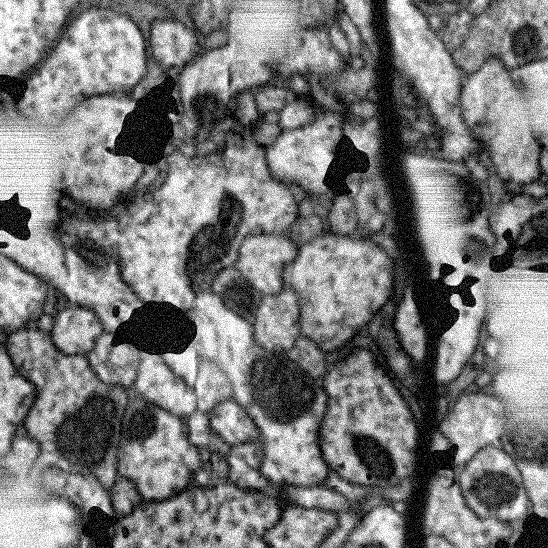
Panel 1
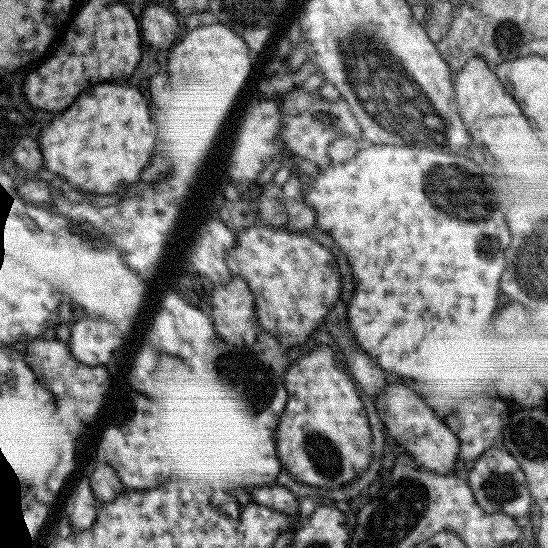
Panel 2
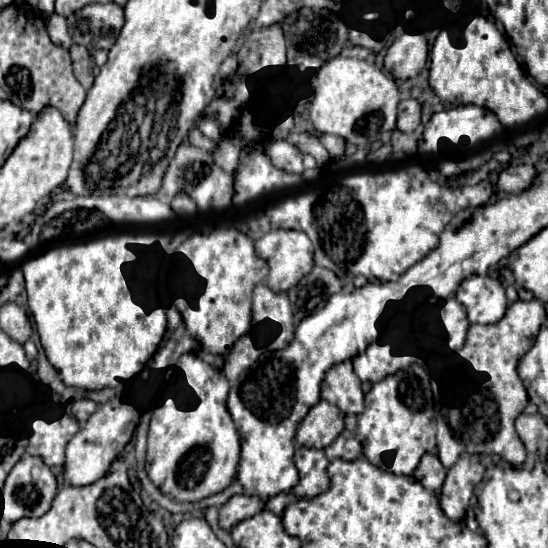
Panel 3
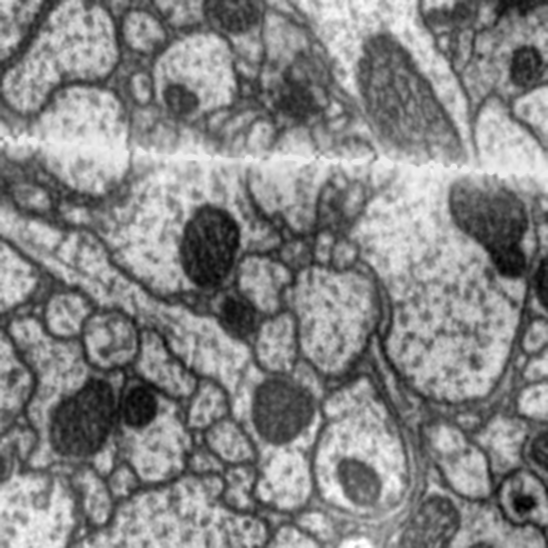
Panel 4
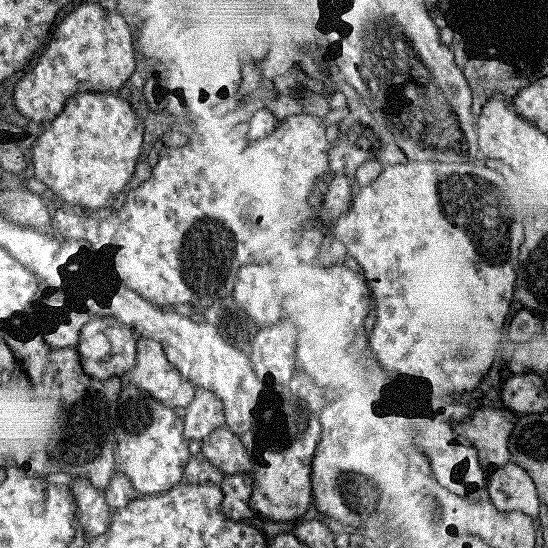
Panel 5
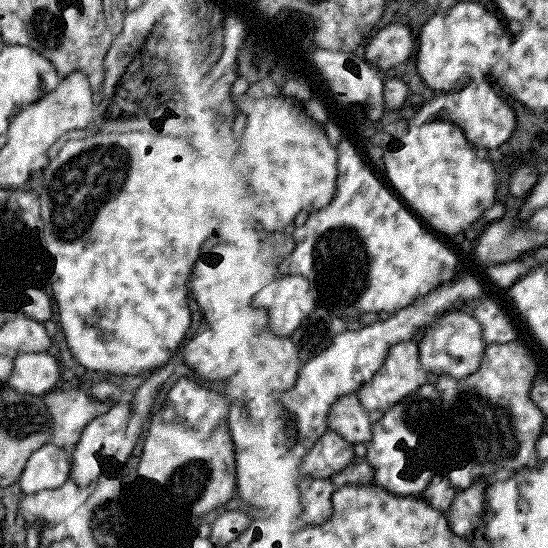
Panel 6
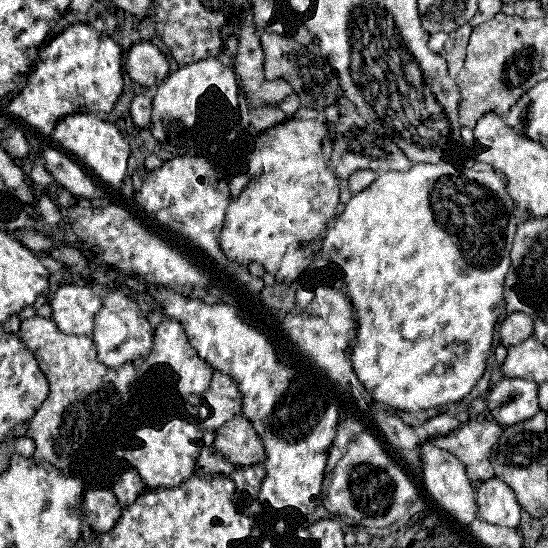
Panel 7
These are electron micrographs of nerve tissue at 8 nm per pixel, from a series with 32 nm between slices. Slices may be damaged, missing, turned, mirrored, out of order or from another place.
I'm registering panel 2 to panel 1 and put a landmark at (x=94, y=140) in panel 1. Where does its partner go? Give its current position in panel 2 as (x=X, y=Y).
(x=96, y=126)

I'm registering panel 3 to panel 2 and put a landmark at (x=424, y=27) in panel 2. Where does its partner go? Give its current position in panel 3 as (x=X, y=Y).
(x=96, y=72)

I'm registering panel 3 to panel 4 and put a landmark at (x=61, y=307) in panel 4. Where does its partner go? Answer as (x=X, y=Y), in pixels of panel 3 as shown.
(x=489, y=292)

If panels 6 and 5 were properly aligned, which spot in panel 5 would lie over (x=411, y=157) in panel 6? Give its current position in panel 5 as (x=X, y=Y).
(x=117, y=130)

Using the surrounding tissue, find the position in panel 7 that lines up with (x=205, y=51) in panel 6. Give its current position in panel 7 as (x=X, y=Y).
(x=365, y=75)

